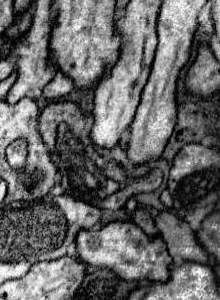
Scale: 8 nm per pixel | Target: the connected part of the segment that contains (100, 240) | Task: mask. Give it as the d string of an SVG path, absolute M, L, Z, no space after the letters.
M109 222L99 230L81 230L77 234L77 254L79 260L87 266L107 268L123 280L157 280L163 282L169 278L167 266L173 262L167 244L161 236L147 236L141 228L131 222Z

